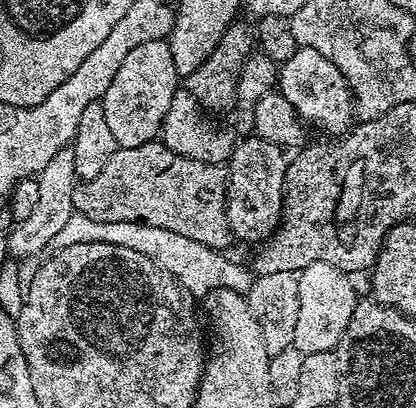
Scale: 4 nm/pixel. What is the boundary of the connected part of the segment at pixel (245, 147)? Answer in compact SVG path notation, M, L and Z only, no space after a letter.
M250 135L239 142L230 160L228 178L228 222L237 242L271 238L280 227L286 209L289 154L274 142Z

